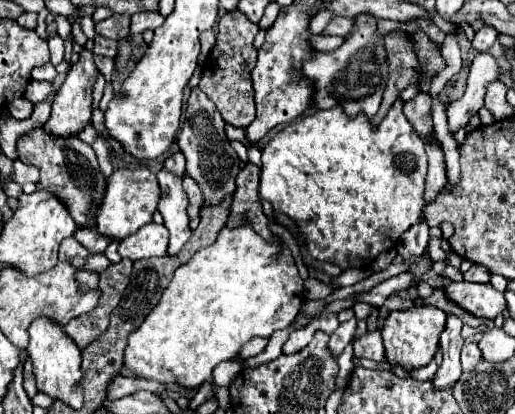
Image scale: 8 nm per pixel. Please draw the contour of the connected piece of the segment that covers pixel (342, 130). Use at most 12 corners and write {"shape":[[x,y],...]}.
{"shape":[[395,100],[263,148],[259,194],[313,258],[369,268],[419,224],[429,162]]}

